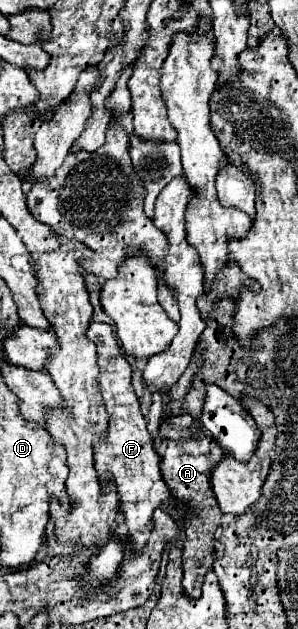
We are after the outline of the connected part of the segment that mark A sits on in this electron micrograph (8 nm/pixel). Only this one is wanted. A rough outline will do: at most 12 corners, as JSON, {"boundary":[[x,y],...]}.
{"boundary":[[179,409],[159,427],[155,451],[185,523],[183,591],[199,599],[213,569],[221,511],[211,471],[223,449],[189,435]]}

